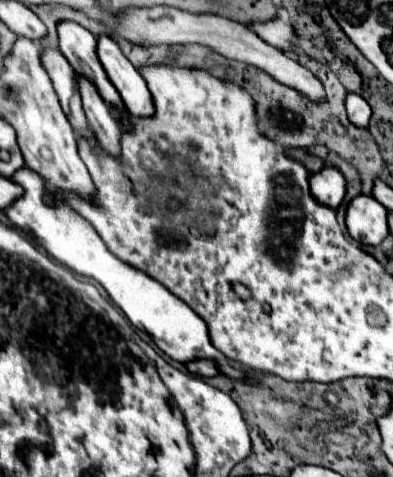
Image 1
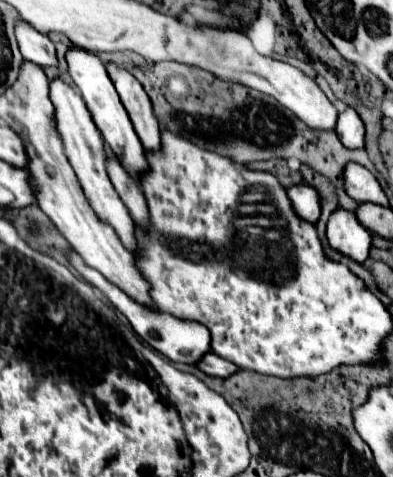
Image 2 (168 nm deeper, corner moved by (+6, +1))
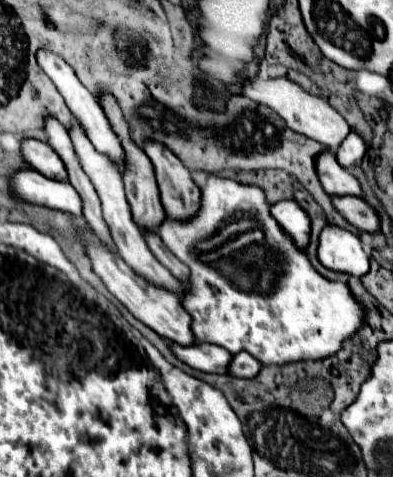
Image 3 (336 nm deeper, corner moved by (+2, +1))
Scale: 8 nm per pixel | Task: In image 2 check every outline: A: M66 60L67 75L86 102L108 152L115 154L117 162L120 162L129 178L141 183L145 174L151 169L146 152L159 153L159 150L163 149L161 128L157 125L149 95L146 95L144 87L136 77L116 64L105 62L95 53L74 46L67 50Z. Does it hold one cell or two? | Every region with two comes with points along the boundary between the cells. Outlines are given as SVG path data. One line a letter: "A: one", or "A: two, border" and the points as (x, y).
A: two, border (106, 62), (105, 69), (109, 79), (136, 137), (146, 151)

